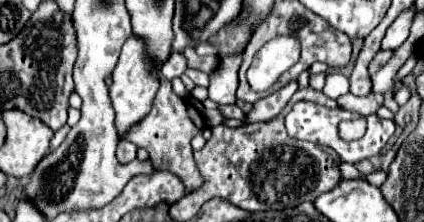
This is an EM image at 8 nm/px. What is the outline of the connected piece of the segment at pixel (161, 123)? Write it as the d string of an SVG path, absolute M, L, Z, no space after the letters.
M161 79L161 87L153 99L151 113L139 125L135 125L129 131L129 135L123 139L133 141L137 147L145 147L149 151L151 165L155 171L171 171L173 175L181 177L187 193L193 193L193 189L199 189L205 181L203 181L199 169L195 167L193 151L191 151L191 139L197 133L201 133L203 129L205 129L205 123L201 113L192 104L189 107L184 98L177 97L167 79Z

